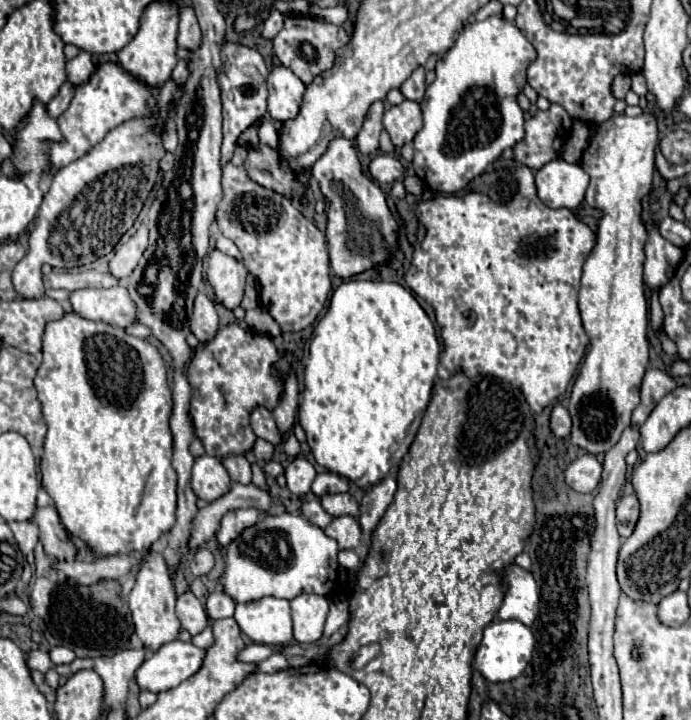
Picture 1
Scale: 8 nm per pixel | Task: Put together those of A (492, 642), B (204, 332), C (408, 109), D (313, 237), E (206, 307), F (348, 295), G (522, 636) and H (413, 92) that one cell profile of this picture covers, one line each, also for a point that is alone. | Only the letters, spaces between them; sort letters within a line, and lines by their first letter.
A G
B E
C
D
F
H

